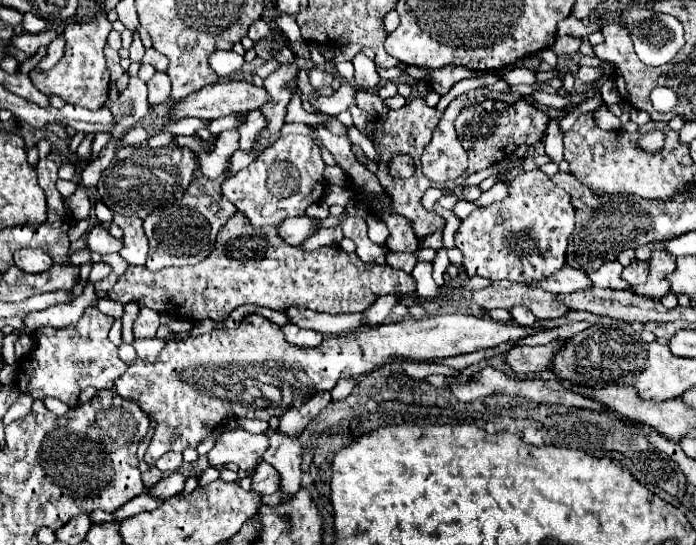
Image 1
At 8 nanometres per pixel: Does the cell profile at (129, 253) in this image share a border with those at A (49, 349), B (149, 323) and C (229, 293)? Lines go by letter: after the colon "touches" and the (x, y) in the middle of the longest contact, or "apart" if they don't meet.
A: apart
B: apart
C: touches (135, 265)

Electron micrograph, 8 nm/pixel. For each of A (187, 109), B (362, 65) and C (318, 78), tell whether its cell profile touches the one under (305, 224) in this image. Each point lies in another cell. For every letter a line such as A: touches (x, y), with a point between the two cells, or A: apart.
A: apart
B: apart
C: apart

